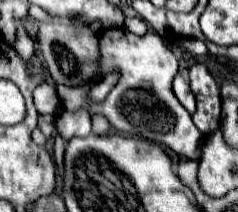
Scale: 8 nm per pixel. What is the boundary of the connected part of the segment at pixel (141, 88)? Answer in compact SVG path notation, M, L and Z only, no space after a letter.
M126 28L100 32L100 66L102 76L114 68L120 70L120 80L102 104L92 104L90 114L104 114L108 122L122 134L140 136L174 150L178 156L198 160L202 154L204 134L192 122L191 114L178 102L172 82L178 73L179 61L163 38L154 32L136 36Z

